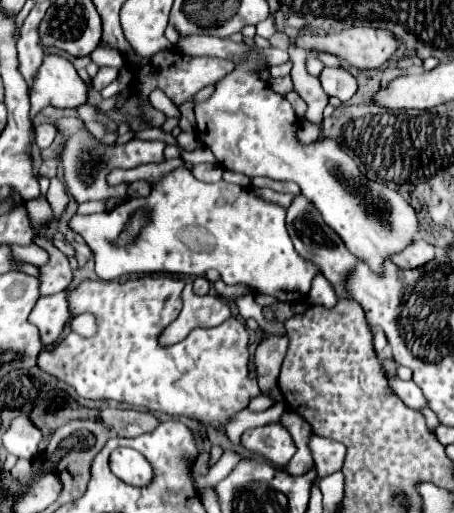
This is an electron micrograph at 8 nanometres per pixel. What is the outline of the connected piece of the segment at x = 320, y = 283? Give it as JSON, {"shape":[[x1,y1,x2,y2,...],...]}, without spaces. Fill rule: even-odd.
{"shape":[[315,275,307,299,309,299,311,305,325,305,325,307,331,307,331,305,335,305,337,295,335,295,333,285,331,285,323,275]]}

